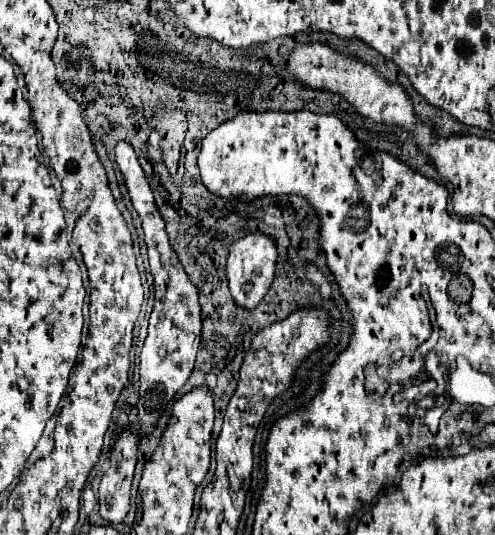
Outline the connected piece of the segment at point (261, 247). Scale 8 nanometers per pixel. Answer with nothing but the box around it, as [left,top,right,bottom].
[227,231,277,307]

